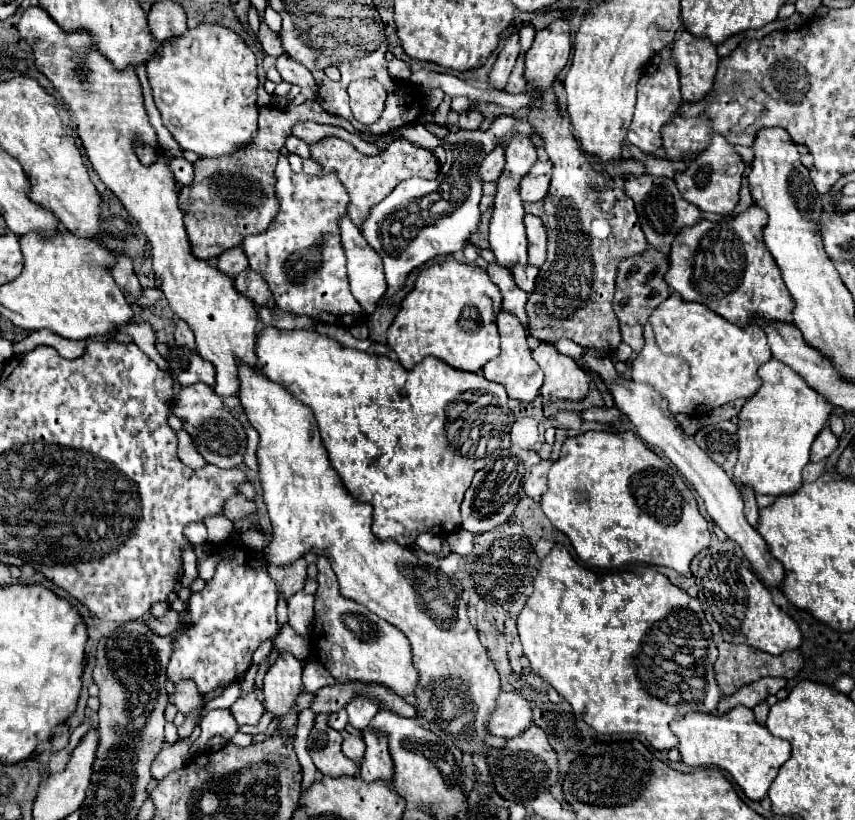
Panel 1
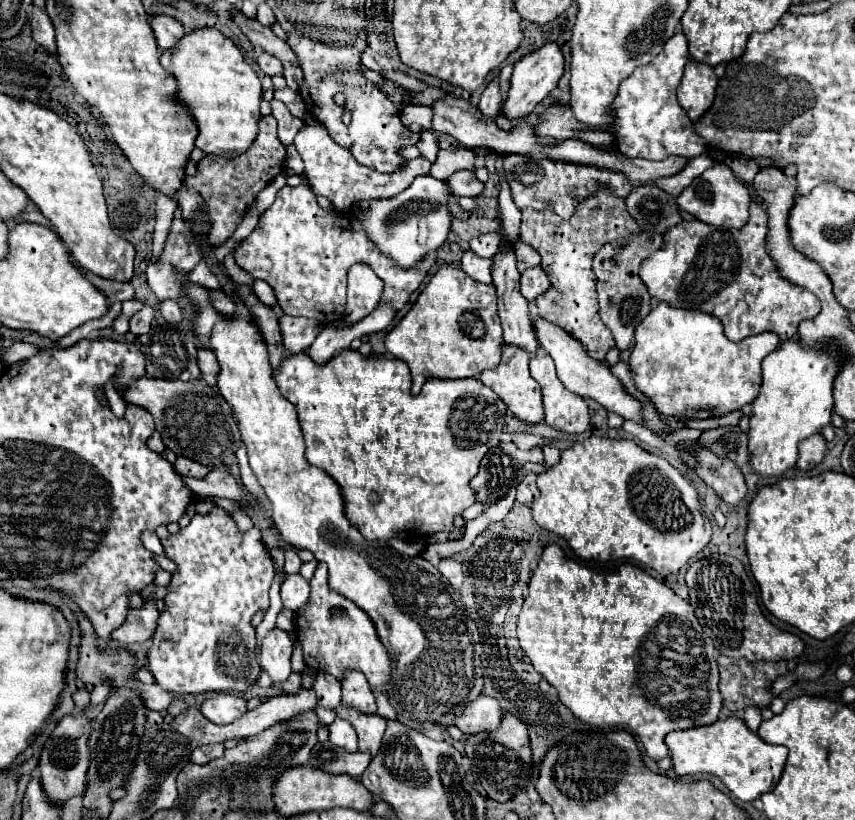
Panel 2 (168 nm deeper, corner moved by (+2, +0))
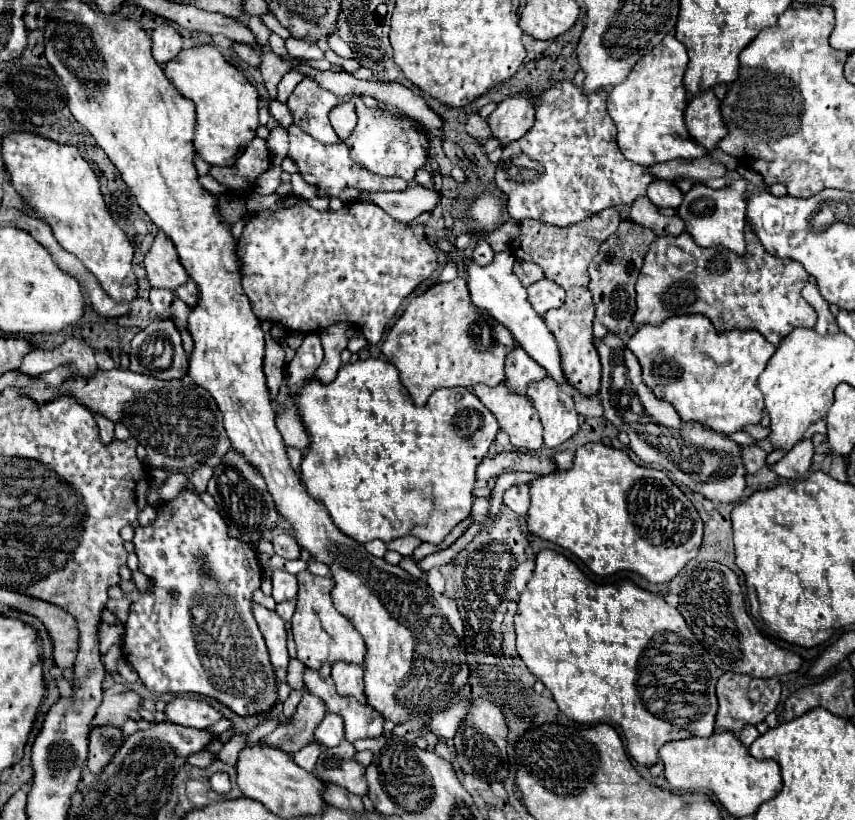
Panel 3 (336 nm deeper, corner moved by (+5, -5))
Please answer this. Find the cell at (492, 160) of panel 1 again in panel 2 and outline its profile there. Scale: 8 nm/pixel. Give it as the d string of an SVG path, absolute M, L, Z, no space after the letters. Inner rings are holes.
M471 170L455 172L453 176L449 176L447 184L449 192L453 192L455 196L479 196L479 192L483 192L483 184L475 178L475 172Z

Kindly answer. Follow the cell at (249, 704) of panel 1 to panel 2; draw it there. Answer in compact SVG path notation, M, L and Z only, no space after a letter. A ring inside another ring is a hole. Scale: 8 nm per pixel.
M213 694L199 706L199 712L213 724L229 724L231 720L237 720L247 712L245 706L247 702L239 696Z

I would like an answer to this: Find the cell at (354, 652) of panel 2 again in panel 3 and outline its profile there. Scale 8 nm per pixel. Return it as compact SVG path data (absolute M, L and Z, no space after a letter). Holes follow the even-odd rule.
M300 571L296 577L298 577L300 595L298 595L296 611L292 617L292 635L296 641L298 659L308 669L314 669L314 671L318 671L322 663L334 665L336 661L364 665L366 643L360 637L360 633L354 629L354 625L348 619L344 619L342 613L336 611L330 597L330 589L334 583L328 577L318 577L308 571Z

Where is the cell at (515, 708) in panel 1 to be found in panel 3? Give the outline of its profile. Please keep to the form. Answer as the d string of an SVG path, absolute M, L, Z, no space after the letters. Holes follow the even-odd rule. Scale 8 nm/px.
M464 703L458 705L450 705L444 711L436 713L432 717L432 721L428 723L428 727L432 729L434 735L442 737L442 739L452 739L456 735L456 729L460 727L460 723L468 717L468 709Z

